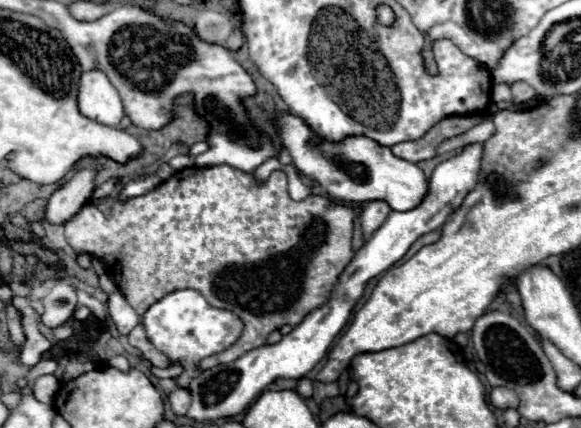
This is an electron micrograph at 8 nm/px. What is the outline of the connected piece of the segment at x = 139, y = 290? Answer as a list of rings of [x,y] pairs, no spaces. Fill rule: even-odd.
[[[212,165],[212,167],[188,167],[188,169],[182,169],[182,171],[176,171],[170,179],[162,181],[154,191],[150,191],[150,193],[146,193],[142,197],[124,201],[124,203],[116,201],[114,207],[112,207],[112,215],[110,217],[104,217],[96,209],[94,203],[86,203],[70,221],[64,223],[64,229],[66,229],[66,241],[70,243],[70,247],[74,251],[78,251],[78,253],[82,251],[82,253],[94,255],[94,257],[102,259],[104,263],[108,261],[108,275],[114,279],[114,283],[118,285],[118,289],[124,293],[124,297],[130,301],[130,305],[134,305],[134,309],[138,313],[144,313],[154,301],[162,299],[166,293],[172,293],[172,291],[178,291],[178,289],[196,289],[198,293],[202,293],[206,297],[206,301],[212,307],[226,309],[226,311],[232,311],[234,315],[238,315],[242,319],[242,323],[244,323],[242,335],[226,351],[222,351],[218,355],[212,355],[212,357],[208,357],[208,359],[202,361],[202,369],[210,369],[214,365],[236,361],[246,351],[266,345],[266,337],[272,331],[280,329],[286,323],[292,325],[292,327],[296,327],[308,313],[312,313],[314,309],[318,309],[324,303],[328,303],[328,299],[330,299],[330,295],[332,295],[332,291],[334,291],[334,287],[338,283],[338,277],[342,275],[342,271],[348,267],[348,263],[354,257],[354,251],[352,251],[352,225],[354,225],[354,211],[352,211],[352,207],[336,205],[328,197],[310,195],[304,201],[292,201],[288,197],[284,171],[272,171],[270,177],[264,183],[258,183],[258,181],[254,181],[252,175],[242,173],[238,169],[232,169],[230,165]]]

